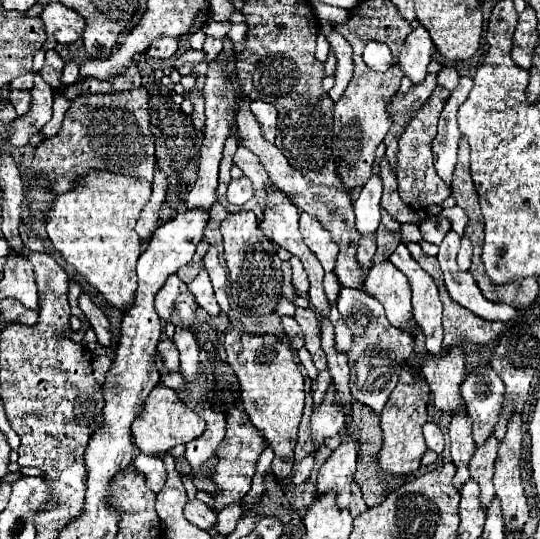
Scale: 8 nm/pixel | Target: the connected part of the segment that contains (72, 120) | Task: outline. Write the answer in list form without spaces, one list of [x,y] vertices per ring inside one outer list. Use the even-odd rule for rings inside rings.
[[[142,86],[130,92],[80,94],[76,100],[72,100],[60,132],[46,138],[36,148],[32,170],[36,174],[44,172],[50,178],[56,194],[72,190],[72,186],[90,170],[108,170],[152,182],[156,158],[148,102],[150,92]]]

